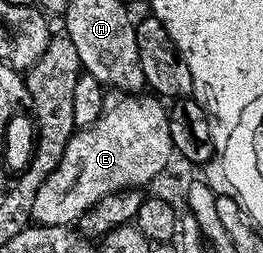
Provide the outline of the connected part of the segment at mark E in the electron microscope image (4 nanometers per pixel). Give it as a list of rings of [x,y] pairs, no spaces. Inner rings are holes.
[[[117,94],[106,103],[105,111],[93,123],[91,128],[74,131],[67,142],[67,150],[63,150],[63,158],[49,177],[39,186],[39,194],[35,198],[33,220],[37,224],[76,225],[76,220],[96,209],[101,201],[118,192],[137,190],[140,184],[149,186],[164,166],[170,155],[174,153],[169,129],[169,113],[166,105],[153,94]]]

